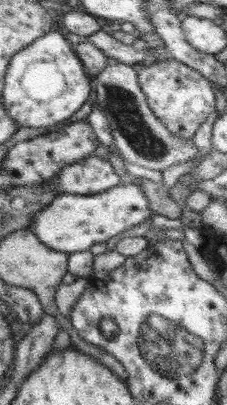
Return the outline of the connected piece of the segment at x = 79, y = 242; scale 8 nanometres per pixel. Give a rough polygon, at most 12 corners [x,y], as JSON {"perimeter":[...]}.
{"perimeter":[[127,181],[92,195],[60,193],[28,229],[74,254],[154,214]]}

